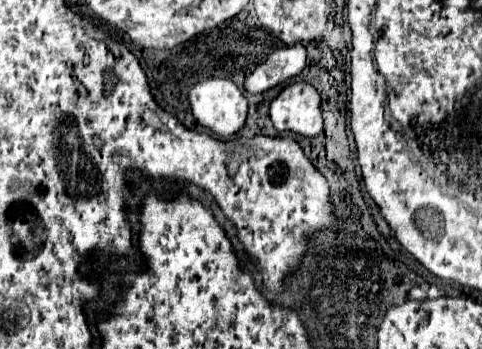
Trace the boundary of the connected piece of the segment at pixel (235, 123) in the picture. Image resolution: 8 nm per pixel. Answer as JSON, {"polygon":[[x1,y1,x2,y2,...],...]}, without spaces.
{"polygon":[[208,78,198,82,192,90,190,90,190,110,194,114,194,118,208,130,212,130,216,136,220,138,228,138,232,134,238,134,244,124,246,124,246,116,248,116,248,102,242,94,242,90,226,78]]}

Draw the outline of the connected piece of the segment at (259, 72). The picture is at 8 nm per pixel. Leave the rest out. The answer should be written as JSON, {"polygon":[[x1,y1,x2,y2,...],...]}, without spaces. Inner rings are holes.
{"polygon":[[302,44,282,46,274,50,266,62,262,62,244,82,248,94,266,92,294,76,298,76,306,66,306,48]]}

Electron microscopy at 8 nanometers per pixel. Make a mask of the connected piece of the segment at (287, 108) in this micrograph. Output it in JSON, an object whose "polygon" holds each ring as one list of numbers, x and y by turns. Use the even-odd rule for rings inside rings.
{"polygon":[[308,82,288,84,270,104,270,120,278,132,316,138,322,132,320,96]]}

